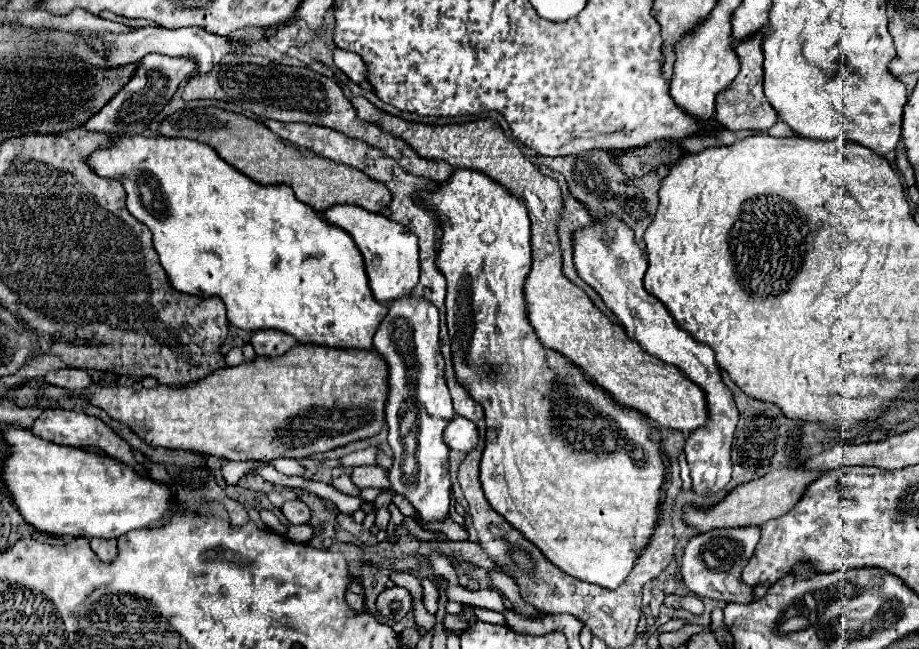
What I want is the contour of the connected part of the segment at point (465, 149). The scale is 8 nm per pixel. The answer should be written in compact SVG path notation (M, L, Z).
M361 96L353 98L353 106L357 108L361 120L373 122L383 128L383 132L399 136L425 160L443 160L453 168L469 168L487 174L491 180L505 186L515 198L523 200L531 218L533 250L533 264L525 280L523 294L529 322L547 348L565 354L571 362L583 368L583 372L593 382L613 394L615 400L643 412L663 428L691 434L709 422L709 408L703 390L679 368L659 358L651 358L647 352L643 352L643 348L639 348L639 342L627 338L621 324L605 318L605 314L595 308L591 298L563 274L563 254L557 234L557 222L563 214L563 196L559 192L559 184L553 178L543 176L503 134L501 126L495 120L487 118L443 126L417 124L381 112Z

